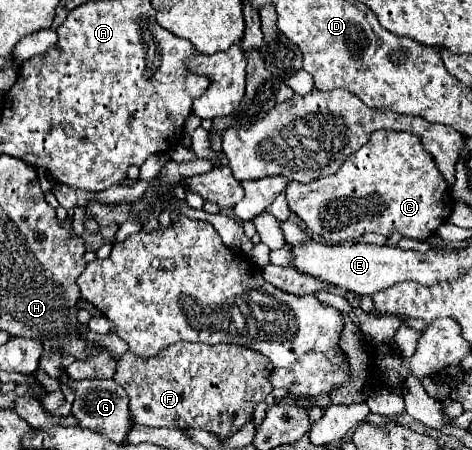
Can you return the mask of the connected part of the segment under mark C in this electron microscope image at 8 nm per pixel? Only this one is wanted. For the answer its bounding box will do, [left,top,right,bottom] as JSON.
[285,130,455,244]

